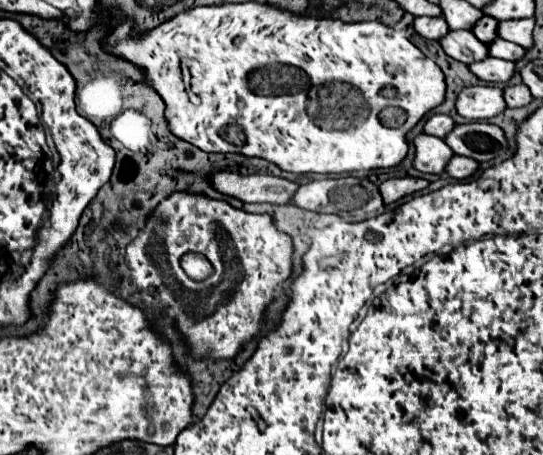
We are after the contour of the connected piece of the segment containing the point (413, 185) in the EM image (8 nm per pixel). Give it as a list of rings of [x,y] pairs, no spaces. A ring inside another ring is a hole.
[[[392,178],[380,184],[380,192],[386,204],[392,204],[404,196],[410,196],[414,192],[420,192],[424,188],[428,188],[428,180],[424,178]]]

